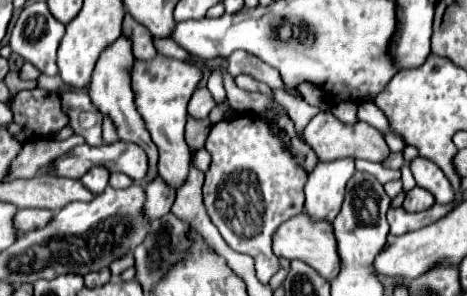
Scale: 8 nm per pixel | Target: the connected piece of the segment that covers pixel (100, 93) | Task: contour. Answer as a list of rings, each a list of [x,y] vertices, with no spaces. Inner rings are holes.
[[[122,33],[120,41],[114,41],[112,45],[108,45],[108,49],[104,49],[104,53],[100,55],[100,59],[98,59],[96,67],[94,67],[94,73],[92,73],[92,81],[90,81],[90,97],[92,97],[94,105],[104,115],[110,115],[110,119],[116,125],[118,137],[122,141],[132,141],[132,143],[140,145],[146,151],[148,165],[150,165],[146,181],[152,181],[158,175],[158,169],[156,169],[158,149],[152,143],[152,137],[150,137],[150,133],[148,133],[142,117],[138,115],[138,111],[134,107],[134,93],[132,93],[132,85],[130,85],[130,71],[132,71],[134,61],[136,59],[132,55],[132,41],[128,41],[128,37],[124,37],[124,33]]]

